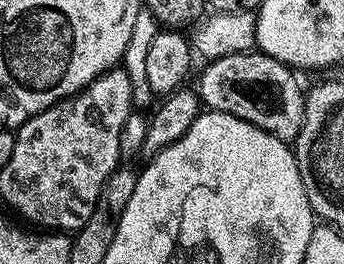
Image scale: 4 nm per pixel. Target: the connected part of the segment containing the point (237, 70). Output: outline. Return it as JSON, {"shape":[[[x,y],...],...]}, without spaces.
{"shape":[[[254,49],[236,51],[227,57],[210,59],[204,64],[195,90],[208,110],[226,111],[243,121],[251,121],[259,129],[292,144],[303,125],[305,91],[296,79],[294,68],[275,61]]]}

